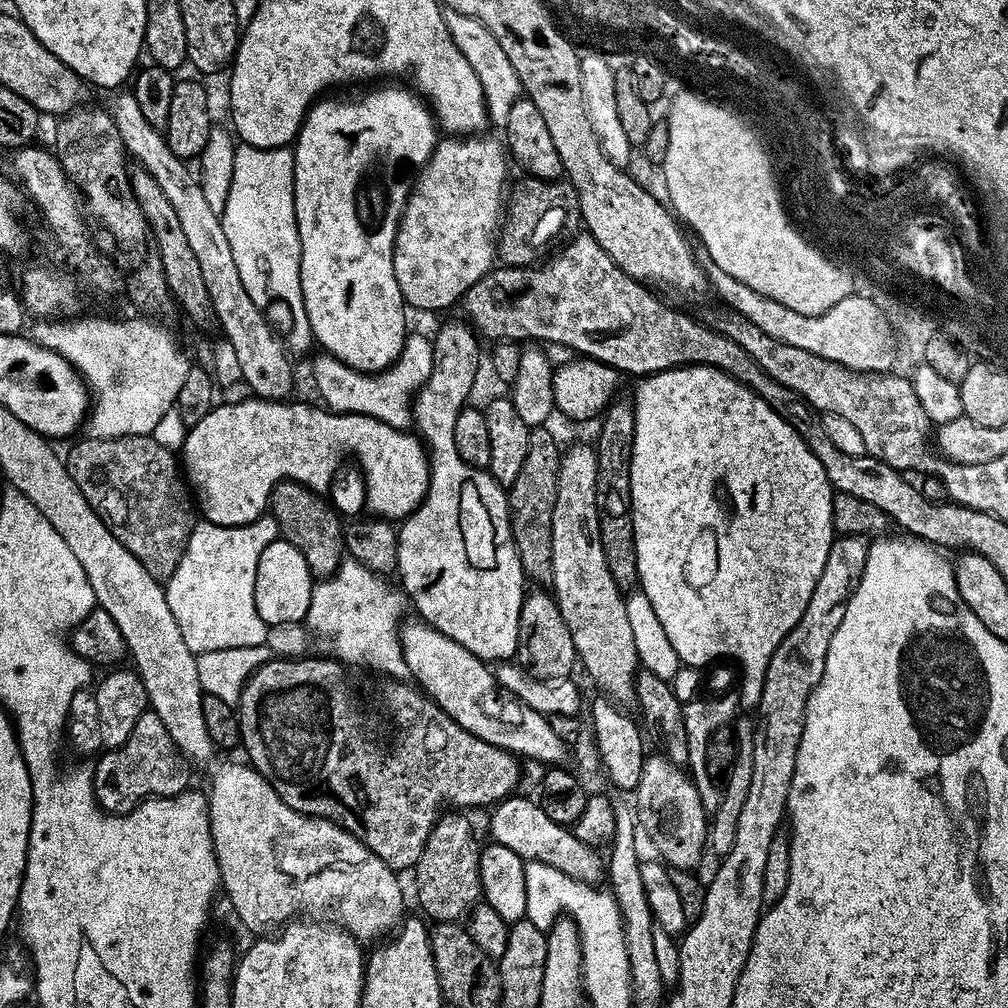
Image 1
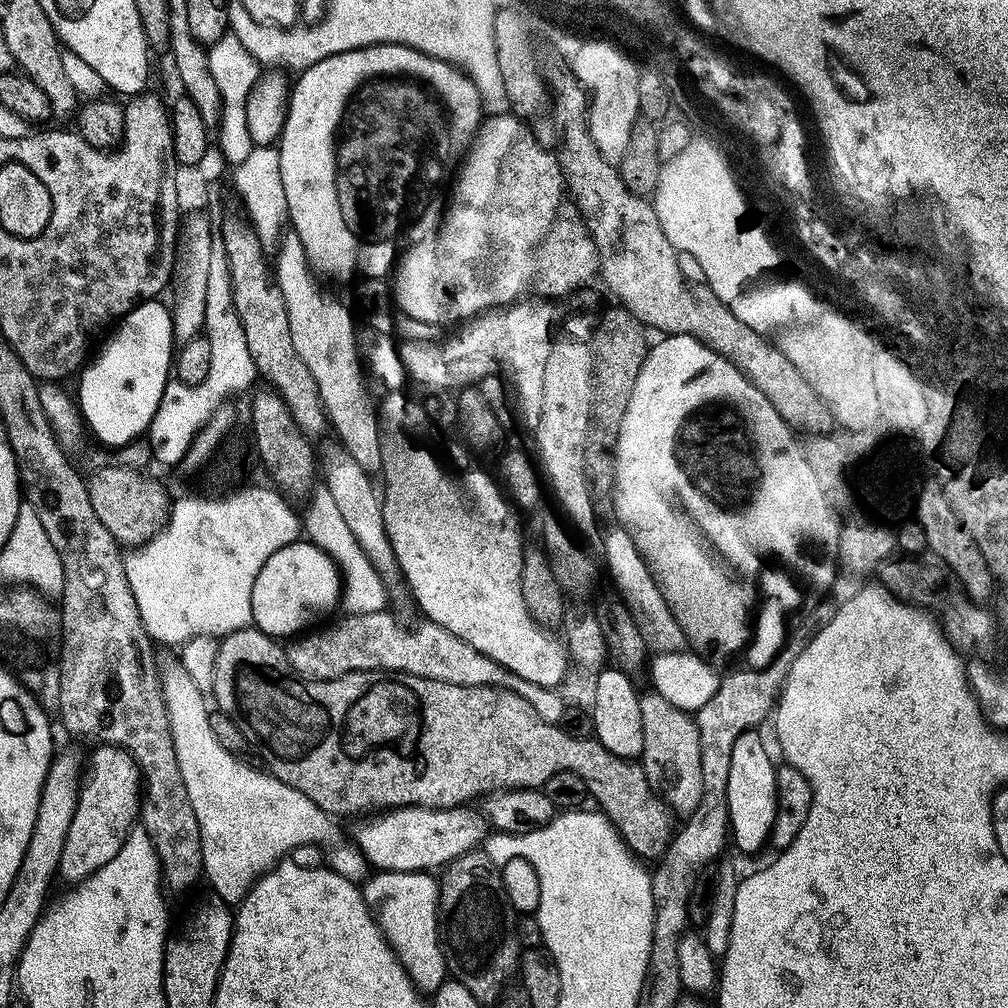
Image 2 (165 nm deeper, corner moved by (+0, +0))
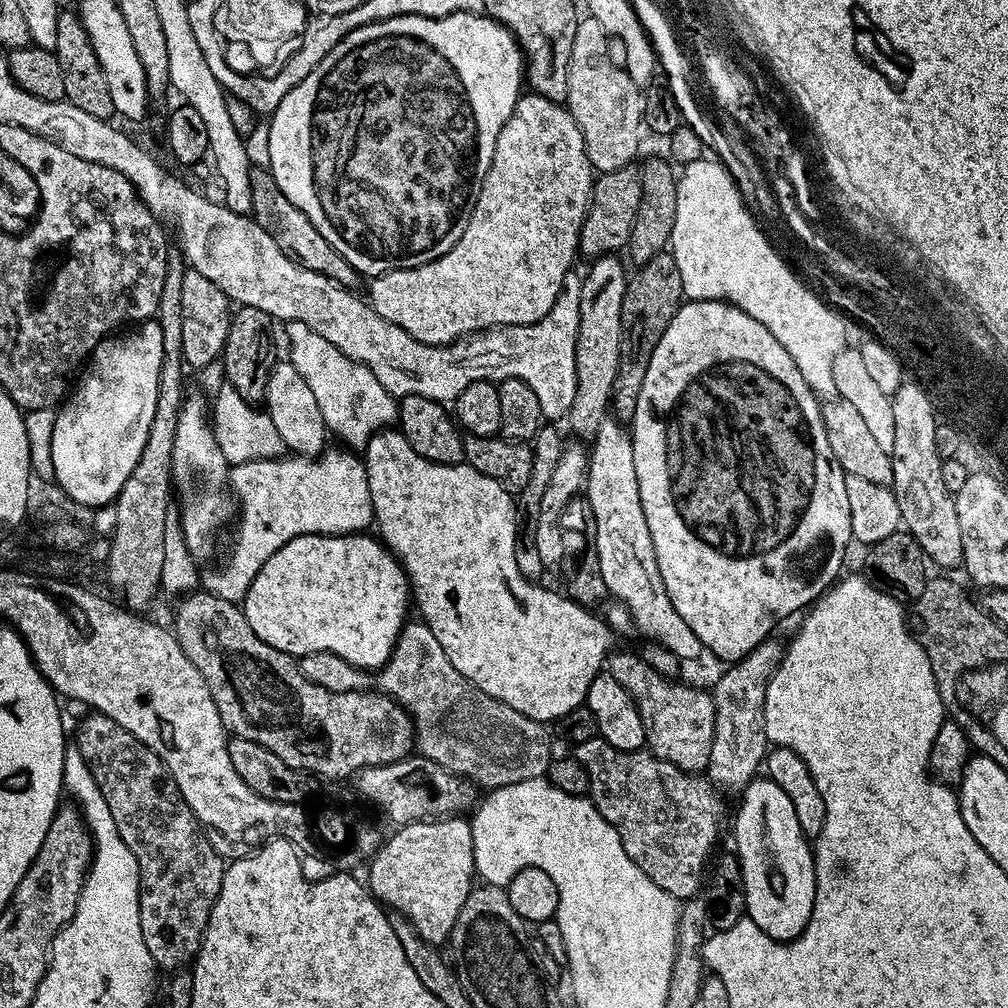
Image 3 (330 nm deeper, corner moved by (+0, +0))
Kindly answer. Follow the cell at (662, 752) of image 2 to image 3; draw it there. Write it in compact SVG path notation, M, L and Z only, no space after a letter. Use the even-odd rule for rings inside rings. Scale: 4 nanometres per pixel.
M613 651L606 661L606 671L630 694L638 706L644 727L647 751L659 760L676 764L684 772L700 774L710 762L710 746L714 742L714 702L711 691L679 684L679 679L663 676L637 652Z

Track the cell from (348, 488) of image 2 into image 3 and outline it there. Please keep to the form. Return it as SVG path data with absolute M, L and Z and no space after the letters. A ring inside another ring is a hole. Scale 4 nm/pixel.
M273 363L263 401L266 403L268 416L273 420L274 427L282 436L282 442L289 453L316 458L325 451L324 443L330 437L330 429L322 418L322 410L318 410L318 401L306 383L306 378L298 374L292 363Z

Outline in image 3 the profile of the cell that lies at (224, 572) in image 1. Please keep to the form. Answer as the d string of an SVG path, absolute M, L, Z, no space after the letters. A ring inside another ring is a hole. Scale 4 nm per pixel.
M328 450L319 458L288 454L275 460L252 460L231 465L228 482L233 497L238 501L240 525L236 528L236 541L232 544L232 553L229 554L228 561L213 572L203 573L203 587L227 600L243 601L258 570L262 570L262 566L266 566L266 562L270 562L270 558L278 554L278 550L282 550L286 542L299 536L342 536L363 533L367 529L364 527L367 524L371 525L374 520L368 475L364 469L364 461L359 455L348 450L343 451Z

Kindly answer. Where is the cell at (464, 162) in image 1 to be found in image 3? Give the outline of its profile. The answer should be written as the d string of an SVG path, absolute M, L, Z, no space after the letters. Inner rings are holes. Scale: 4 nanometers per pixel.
M535 94L521 95L516 101L514 110L502 126L498 134L498 142L494 146L494 158L490 162L490 170L486 170L486 178L482 182L482 190L478 194L478 202L474 202L474 210L470 214L470 222L466 230L462 230L462 238L454 242L454 246L442 258L431 260L425 264L417 264L411 268L393 268L390 272L384 272L371 281L372 296L370 303L372 308L394 326L402 326L406 334L418 338L418 342L427 344L450 344L453 340L467 337L469 333L482 332L485 328L505 328L511 324L533 324L546 314L554 306L558 294L564 285L564 279L568 272L573 271L572 263L578 260L578 249L580 246L580 231L584 215L588 212L588 203L592 200L592 182L594 179L594 169L588 160L586 146L582 142L582 130L574 122L574 118L569 114L567 107L563 103L551 100L545 96Z

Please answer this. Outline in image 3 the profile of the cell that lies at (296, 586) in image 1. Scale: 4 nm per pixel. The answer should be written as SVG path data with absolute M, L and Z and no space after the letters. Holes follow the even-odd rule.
M368 535L299 536L290 542L286 542L286 546L282 546L282 550L278 550L278 554L274 554L270 558L270 562L266 562L266 566L262 566L262 570L258 570L250 590L243 598L244 616L250 622L254 634L258 634L258 638L262 638L262 642L266 642L270 646L274 646L278 650L297 658L315 652L329 652L330 654L338 654L338 658L350 662L361 670L379 670L383 668L392 656L392 651L396 648L396 639L400 637L400 631L404 629L406 623L404 615L408 612L408 604L410 608L410 581L408 573L405 572L400 561L388 551L387 547L375 535L372 535L373 537Z

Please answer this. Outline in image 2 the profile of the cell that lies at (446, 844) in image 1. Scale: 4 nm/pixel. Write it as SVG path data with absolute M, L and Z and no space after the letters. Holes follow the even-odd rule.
M463 858L453 861L443 869L440 885L440 943L444 949L444 963L448 971L482 1006L495 1005L510 982L517 979L522 959L520 936L516 932L517 913L512 911L506 890L500 881L499 871L484 860Z

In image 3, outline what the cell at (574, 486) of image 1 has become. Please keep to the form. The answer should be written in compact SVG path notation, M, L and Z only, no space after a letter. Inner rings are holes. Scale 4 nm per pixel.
M616 254L595 257L595 260L588 268L588 273L583 273L580 285L582 286L582 302L580 303L580 317L578 318L578 338L576 339L576 373L578 374L578 390L574 394L574 406L570 406L566 417L566 424L569 424L574 431L580 436L588 436L587 438L595 437L596 431L602 422L606 419L610 412L612 403L612 391L614 390L614 378L618 374L618 358L620 357L620 347L622 346L622 298L626 294L626 286L630 279L629 273L624 273L624 264L620 261L621 257Z

